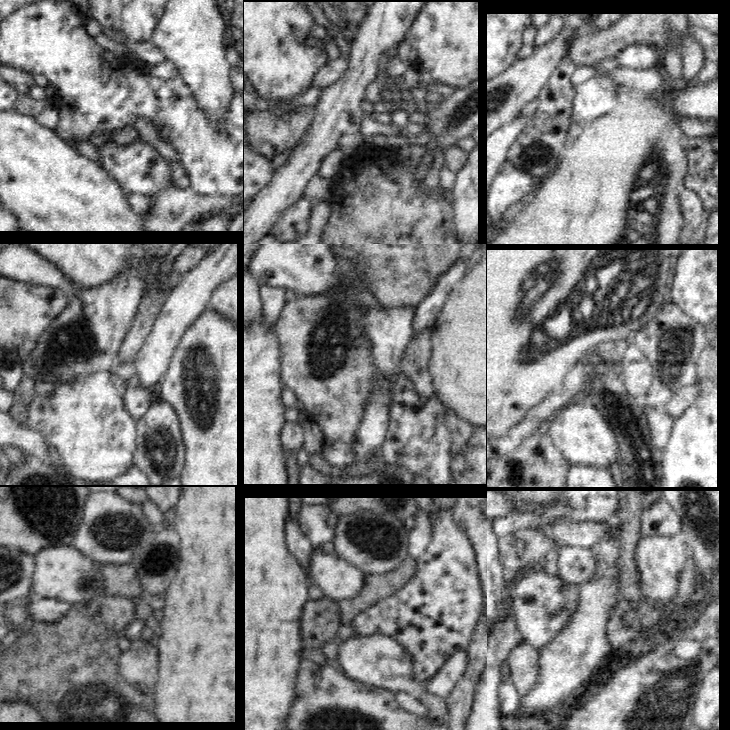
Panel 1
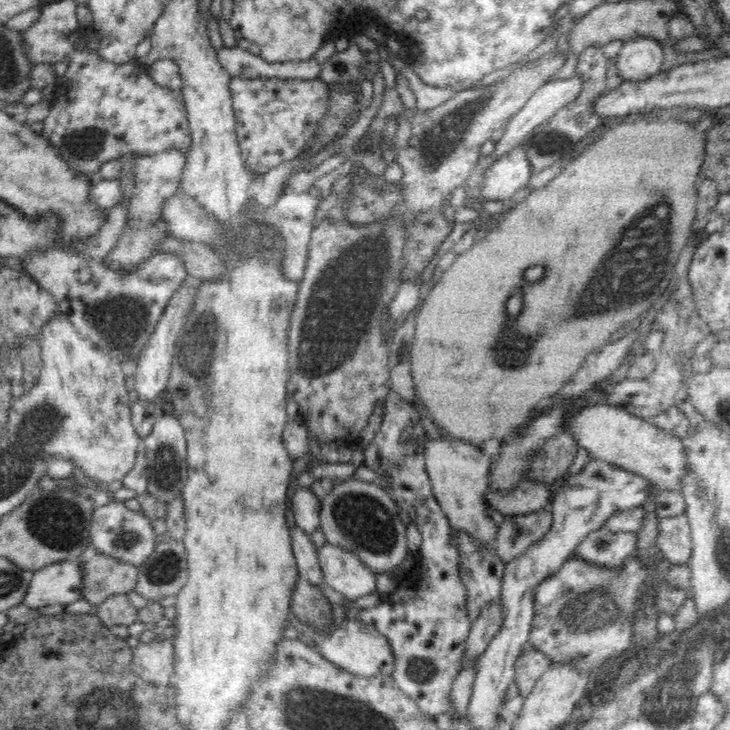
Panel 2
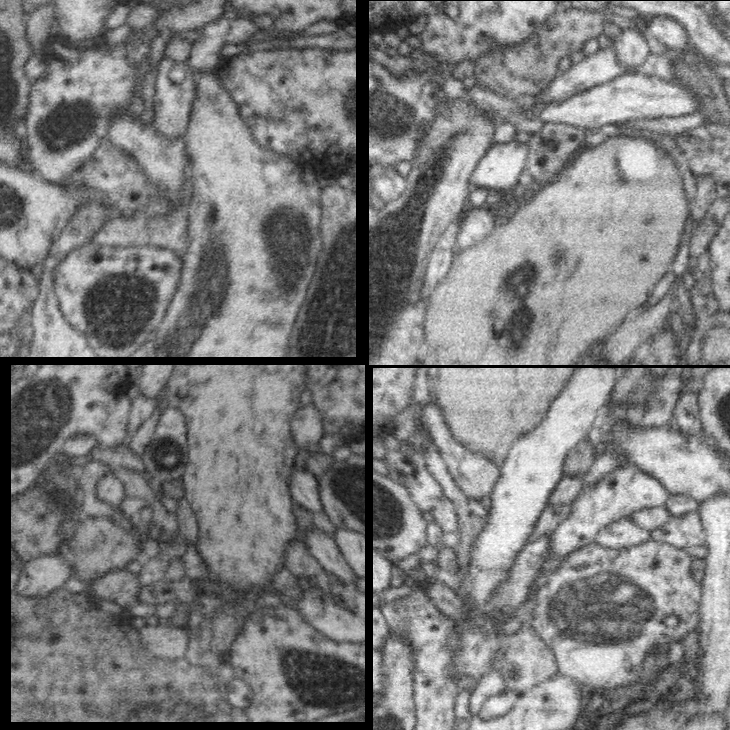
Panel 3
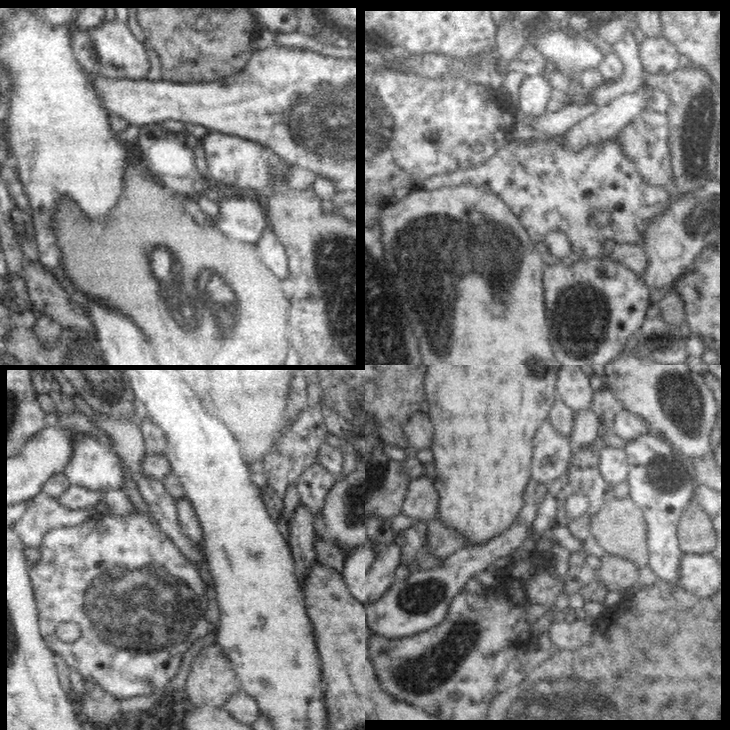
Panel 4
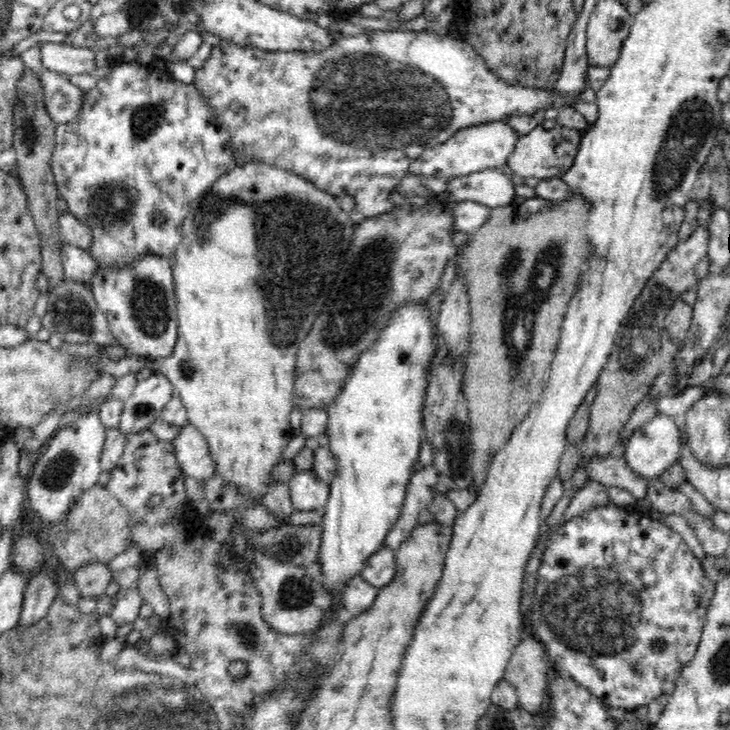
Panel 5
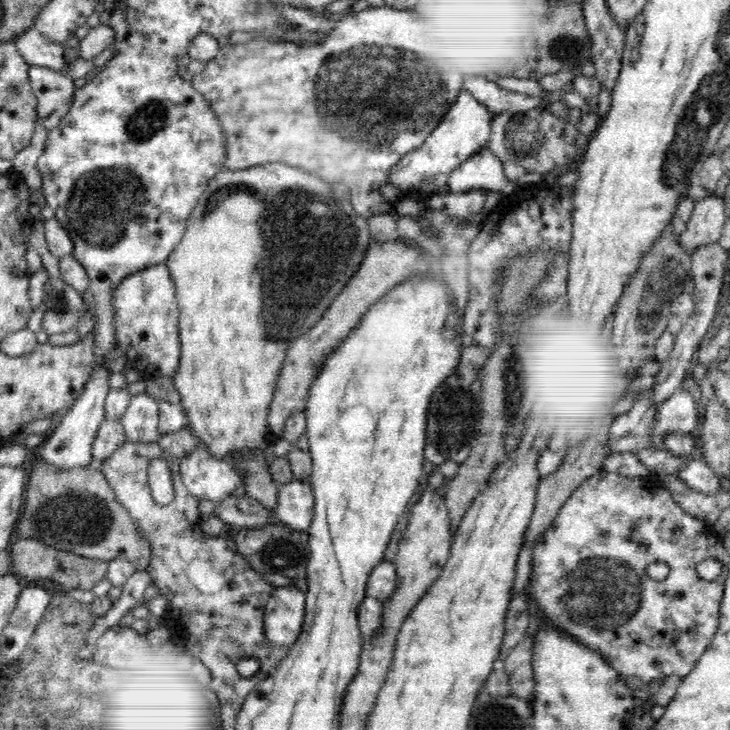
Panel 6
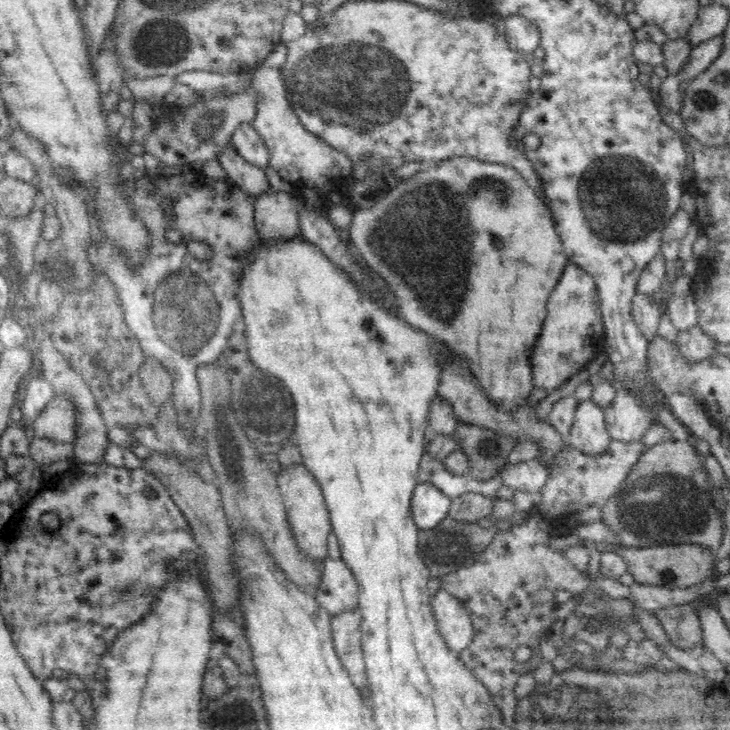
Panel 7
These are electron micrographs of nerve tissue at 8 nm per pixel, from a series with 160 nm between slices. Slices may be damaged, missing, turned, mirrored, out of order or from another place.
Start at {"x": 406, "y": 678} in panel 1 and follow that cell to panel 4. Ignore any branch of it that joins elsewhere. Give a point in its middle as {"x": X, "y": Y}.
{"x": 421, "y": 601}

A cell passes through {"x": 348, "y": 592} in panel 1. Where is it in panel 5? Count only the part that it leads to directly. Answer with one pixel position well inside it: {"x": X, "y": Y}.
{"x": 378, "y": 570}

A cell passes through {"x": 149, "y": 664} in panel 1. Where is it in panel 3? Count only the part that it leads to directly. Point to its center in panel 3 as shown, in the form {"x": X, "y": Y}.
{"x": 168, "y": 643}

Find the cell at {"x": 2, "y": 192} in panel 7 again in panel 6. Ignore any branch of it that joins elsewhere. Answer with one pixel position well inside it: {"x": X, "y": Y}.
{"x": 709, "y": 215}

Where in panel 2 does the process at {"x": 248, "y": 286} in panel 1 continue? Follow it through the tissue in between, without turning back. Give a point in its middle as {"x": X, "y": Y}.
{"x": 200, "y": 263}

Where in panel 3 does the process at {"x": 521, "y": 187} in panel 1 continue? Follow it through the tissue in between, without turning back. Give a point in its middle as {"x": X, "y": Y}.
{"x": 504, "y": 162}

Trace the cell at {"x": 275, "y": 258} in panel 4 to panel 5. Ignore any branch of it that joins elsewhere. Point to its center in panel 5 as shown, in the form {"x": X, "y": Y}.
{"x": 468, "y": 214}

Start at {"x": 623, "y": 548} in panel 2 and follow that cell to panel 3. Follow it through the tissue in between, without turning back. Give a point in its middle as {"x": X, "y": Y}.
{"x": 619, "y": 534}

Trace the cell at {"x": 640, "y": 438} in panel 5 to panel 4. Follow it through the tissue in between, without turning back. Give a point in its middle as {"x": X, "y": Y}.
{"x": 93, "y": 466}

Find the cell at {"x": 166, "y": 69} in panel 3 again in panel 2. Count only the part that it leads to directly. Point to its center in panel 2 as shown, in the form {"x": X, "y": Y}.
{"x": 157, "y": 176}

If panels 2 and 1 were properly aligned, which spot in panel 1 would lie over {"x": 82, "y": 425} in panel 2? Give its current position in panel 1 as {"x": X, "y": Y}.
{"x": 76, "y": 412}

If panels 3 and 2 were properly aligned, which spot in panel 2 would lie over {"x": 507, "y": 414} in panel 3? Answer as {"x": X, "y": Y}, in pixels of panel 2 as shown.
{"x": 489, "y": 401}

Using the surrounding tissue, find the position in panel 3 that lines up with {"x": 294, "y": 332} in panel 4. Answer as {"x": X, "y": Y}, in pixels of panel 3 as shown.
{"x": 425, "y": 330}

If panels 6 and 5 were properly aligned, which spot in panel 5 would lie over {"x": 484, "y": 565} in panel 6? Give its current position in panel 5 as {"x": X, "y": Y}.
{"x": 487, "y": 568}

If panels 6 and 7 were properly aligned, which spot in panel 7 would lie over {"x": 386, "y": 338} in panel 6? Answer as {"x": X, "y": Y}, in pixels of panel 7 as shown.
{"x": 343, "y": 338}

